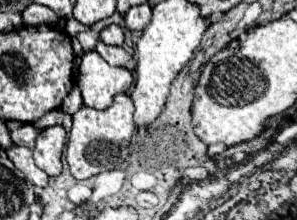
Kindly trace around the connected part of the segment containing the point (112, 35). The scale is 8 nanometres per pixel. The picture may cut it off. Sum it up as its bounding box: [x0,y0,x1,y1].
[99,24,125,46]

